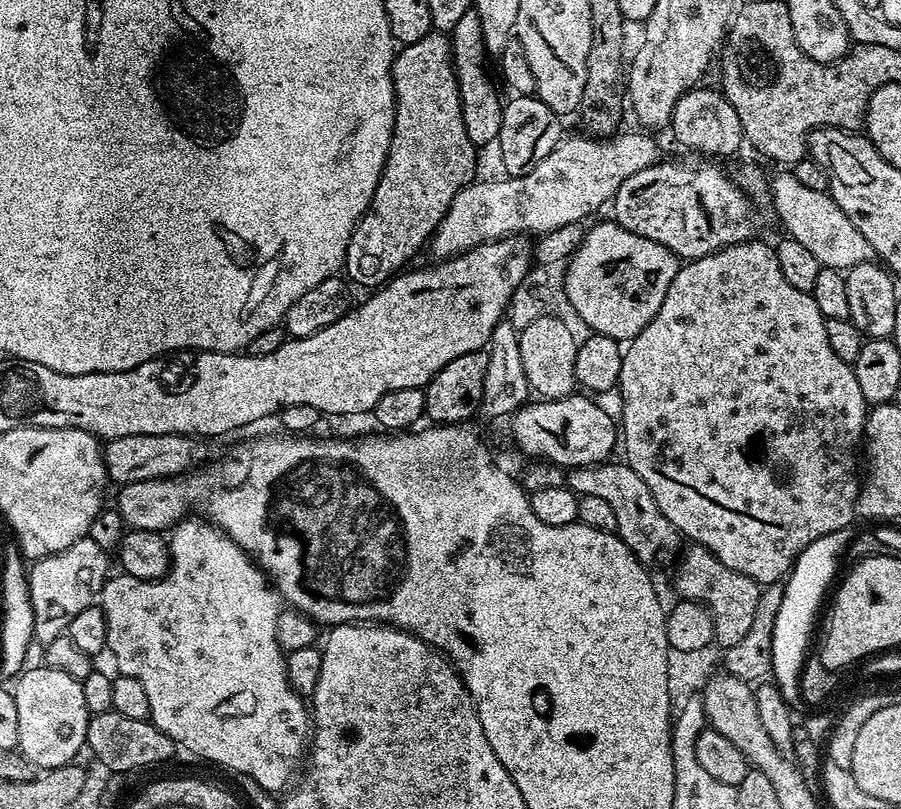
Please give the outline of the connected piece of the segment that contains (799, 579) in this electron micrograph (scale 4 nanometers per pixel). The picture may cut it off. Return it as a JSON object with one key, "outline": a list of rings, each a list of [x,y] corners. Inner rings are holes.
{"outline":[[[846,527],[834,534],[826,534],[818,538],[818,542],[810,542],[810,546],[802,550],[802,554],[796,559],[796,565],[786,577],[782,606],[778,609],[778,622],[774,622],[774,650],[770,676],[776,689],[782,694],[782,698],[786,698],[786,702],[793,710],[799,709],[802,704],[800,676],[803,673],[805,661],[810,656],[808,643],[812,640],[812,623],[816,620],[816,611],[824,600],[824,591],[828,587],[829,589],[833,587],[837,579],[836,567],[840,564],[840,555],[841,558],[845,555],[853,537],[853,529]]]}

